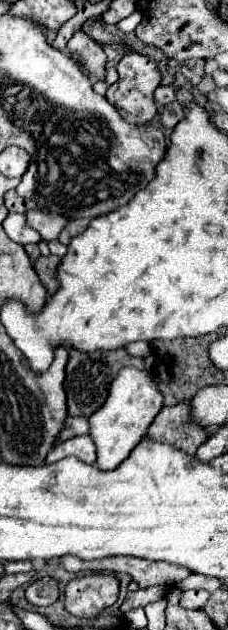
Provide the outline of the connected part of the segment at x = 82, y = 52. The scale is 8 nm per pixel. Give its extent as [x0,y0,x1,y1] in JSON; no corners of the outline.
[67,31,107,81]

